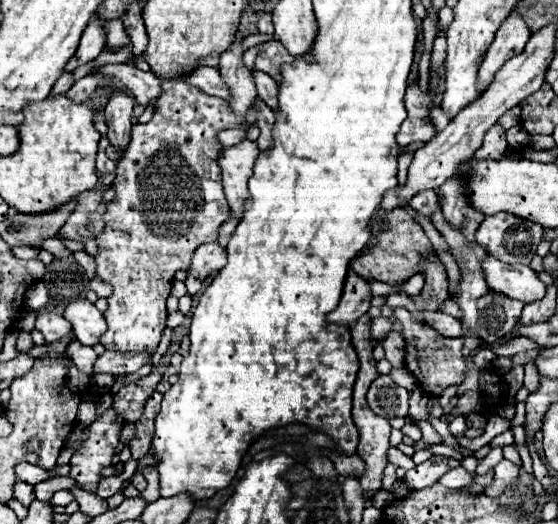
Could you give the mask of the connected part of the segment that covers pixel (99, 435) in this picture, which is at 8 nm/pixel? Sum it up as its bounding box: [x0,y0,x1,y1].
[70,406,124,492]

